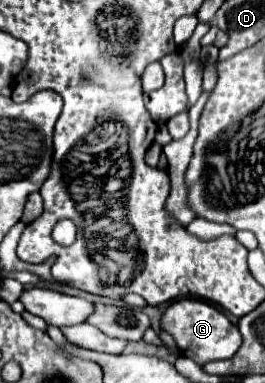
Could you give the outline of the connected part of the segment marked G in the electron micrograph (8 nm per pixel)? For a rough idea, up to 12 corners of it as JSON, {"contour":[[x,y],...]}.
{"contour":[[186,297],[161,327],[199,365],[241,347],[237,325],[215,305]]}

